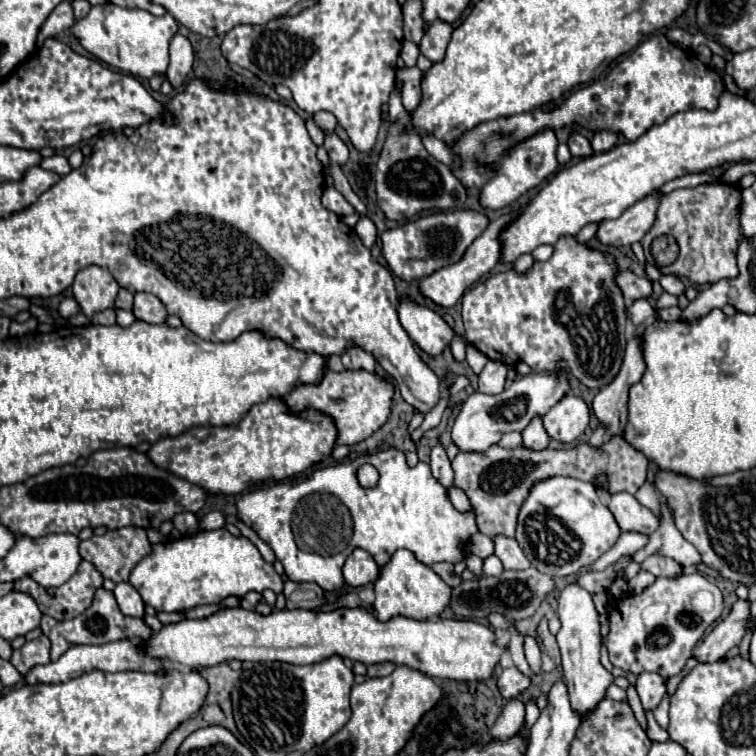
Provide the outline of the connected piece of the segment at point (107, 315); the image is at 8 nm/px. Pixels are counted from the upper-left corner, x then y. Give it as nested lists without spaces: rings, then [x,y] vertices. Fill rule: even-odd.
[[[106,309],[106,311],[96,313],[90,321],[92,321],[92,325],[114,325],[116,323],[116,313],[114,313],[114,309]]]

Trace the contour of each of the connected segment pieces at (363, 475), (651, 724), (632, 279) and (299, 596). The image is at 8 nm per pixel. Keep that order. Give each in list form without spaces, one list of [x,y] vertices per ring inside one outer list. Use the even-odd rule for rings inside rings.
[[[362,465],[360,469],[358,469],[358,481],[360,481],[360,485],[362,487],[372,487],[372,485],[376,485],[376,481],[378,481],[378,471],[372,467],[372,465]]]
[[[646,711],[646,719],[648,719],[648,729],[646,729],[648,737],[650,737],[652,741],[664,741],[664,739],[668,737],[668,731],[662,729],[662,727],[656,723],[652,711]]]
[[[618,271],[616,283],[620,285],[624,297],[630,299],[648,299],[652,295],[652,281],[646,277],[638,277],[632,271]]]
[[[290,579],[284,583],[288,609],[316,609],[324,603],[324,597],[320,597],[320,593],[324,591],[314,583],[294,583]]]

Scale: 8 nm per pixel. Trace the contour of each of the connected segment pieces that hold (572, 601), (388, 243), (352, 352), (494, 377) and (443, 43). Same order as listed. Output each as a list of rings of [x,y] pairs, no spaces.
[[[576,583],[568,585],[558,597],[558,617],[562,627],[556,637],[562,653],[564,681],[570,693],[572,709],[580,715],[580,719],[584,719],[592,709],[596,709],[596,705],[606,697],[606,689],[614,683],[612,673],[600,663],[600,627],[592,595]]]
[[[462,209],[462,211],[438,211],[430,213],[426,217],[418,217],[414,221],[408,221],[396,229],[388,229],[382,233],[382,253],[388,261],[388,267],[394,275],[398,275],[404,281],[424,279],[432,275],[436,269],[454,265],[460,261],[468,245],[482,235],[482,231],[488,227],[488,217],[480,211]]]
[[[352,347],[348,349],[344,355],[342,355],[342,363],[346,369],[364,369],[368,373],[374,373],[376,371],[376,361],[370,353],[358,349],[358,347]]]
[[[488,361],[482,373],[478,375],[478,391],[486,395],[496,395],[504,389],[506,383],[506,365],[500,361]]]
[[[434,21],[432,25],[428,25],[422,41],[420,41],[420,53],[424,57],[428,57],[432,63],[442,61],[444,59],[444,51],[450,43],[450,35],[452,35],[452,25],[448,25],[446,21]]]

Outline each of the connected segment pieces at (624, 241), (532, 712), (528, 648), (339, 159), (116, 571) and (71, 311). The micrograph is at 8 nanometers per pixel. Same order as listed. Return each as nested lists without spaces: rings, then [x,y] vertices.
[[[654,191],[648,197],[640,199],[636,205],[626,209],[618,219],[608,219],[602,221],[598,229],[598,239],[604,245],[634,245],[640,241],[652,227],[656,219],[656,209],[660,203],[662,193]]]
[[[528,701],[526,703],[526,721],[524,721],[524,735],[528,735],[528,729],[536,723],[536,719],[540,717],[540,709],[536,705],[536,701]]]
[[[526,637],[526,641],[524,641],[524,651],[526,651],[526,659],[528,659],[532,671],[538,675],[538,673],[540,673],[540,665],[542,665],[542,661],[540,661],[540,647],[538,647],[536,639]]]
[[[336,133],[326,135],[324,147],[326,147],[332,163],[338,163],[338,165],[344,165],[346,163],[346,159],[348,159],[348,147],[344,145],[344,141]]]
[[[122,527],[122,529],[110,529],[104,535],[94,535],[86,541],[80,541],[80,557],[94,563],[96,569],[102,573],[102,577],[112,579],[114,583],[128,581],[128,575],[132,567],[146,557],[152,551],[150,541],[146,537],[146,531],[140,527]]]
[[[68,297],[68,299],[64,299],[64,301],[60,303],[58,313],[60,313],[62,317],[70,319],[70,317],[74,317],[74,315],[78,315],[78,313],[80,313],[80,305],[78,305],[72,297]]]

